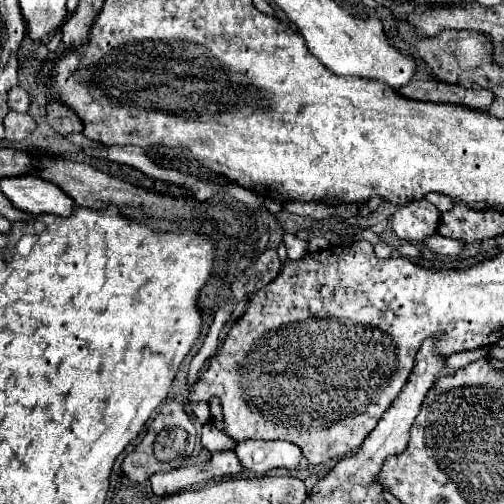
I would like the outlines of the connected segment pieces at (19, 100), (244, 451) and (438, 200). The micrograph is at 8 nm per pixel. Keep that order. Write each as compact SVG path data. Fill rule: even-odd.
M15 87L9 93L9 107L15 111L27 111L31 105L31 97L23 87Z
M241 441L235 453L239 453L241 465L255 475L265 475L277 467L297 469L301 459L301 449L285 441Z
M429 193L429 195L425 195L425 199L431 201L439 211L447 211L449 207L453 207L453 199L449 199L449 197L441 195L441 193Z

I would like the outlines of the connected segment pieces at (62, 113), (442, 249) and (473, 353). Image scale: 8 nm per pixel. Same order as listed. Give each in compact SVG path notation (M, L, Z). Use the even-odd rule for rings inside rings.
M47 103L47 121L61 135L83 129L79 115L65 103Z
M435 235L435 237L425 239L423 245L434 253L449 256L459 255L459 253L463 251L463 247L465 247L463 243L453 241L453 239L445 239L445 237L441 237L441 235Z
M479 347L479 349L471 349L471 351L461 351L461 353L453 353L447 357L447 367L449 369L458 370L477 359L483 359L489 355L489 347Z

